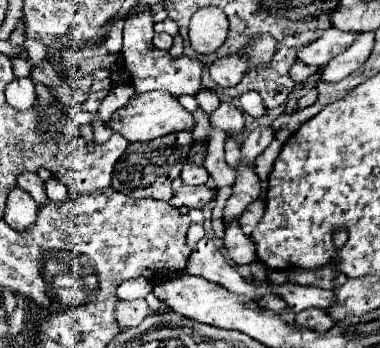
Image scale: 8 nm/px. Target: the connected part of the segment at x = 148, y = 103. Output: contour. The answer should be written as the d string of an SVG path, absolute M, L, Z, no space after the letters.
M151 91L151 93L143 93L133 97L125 107L117 109L109 121L111 129L121 133L127 141L151 141L157 139L161 135L173 133L173 131L183 131L183 129L193 129L195 127L195 119L193 115L183 109L183 105L179 103L177 97L173 97L167 91Z

